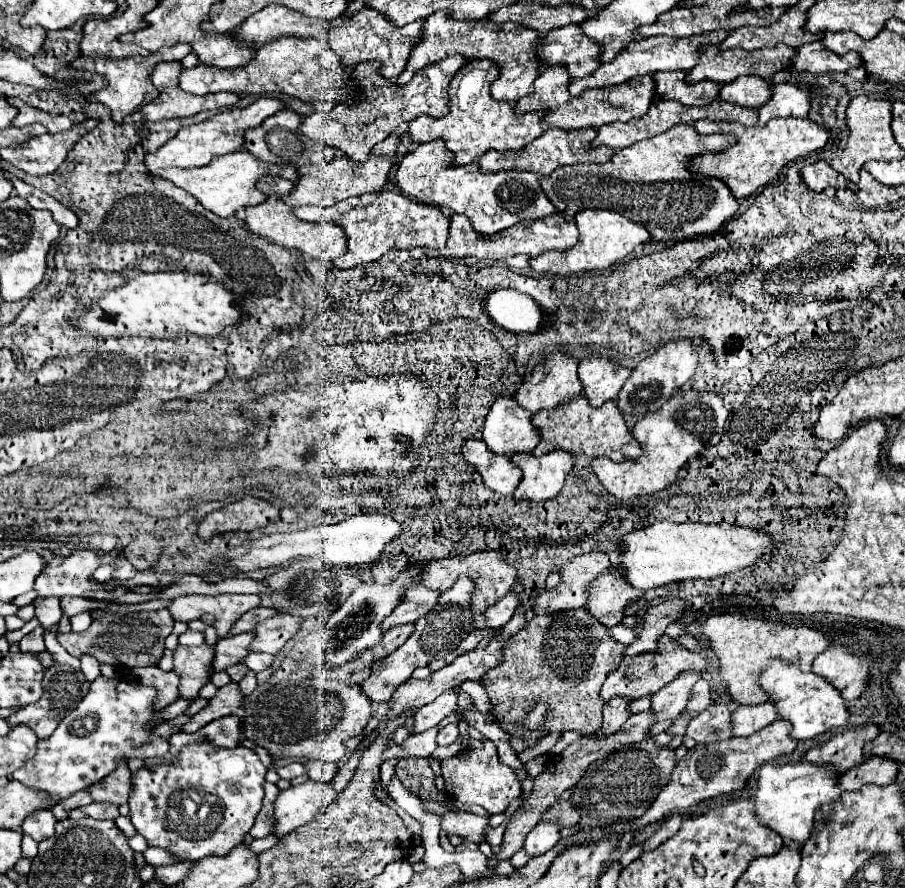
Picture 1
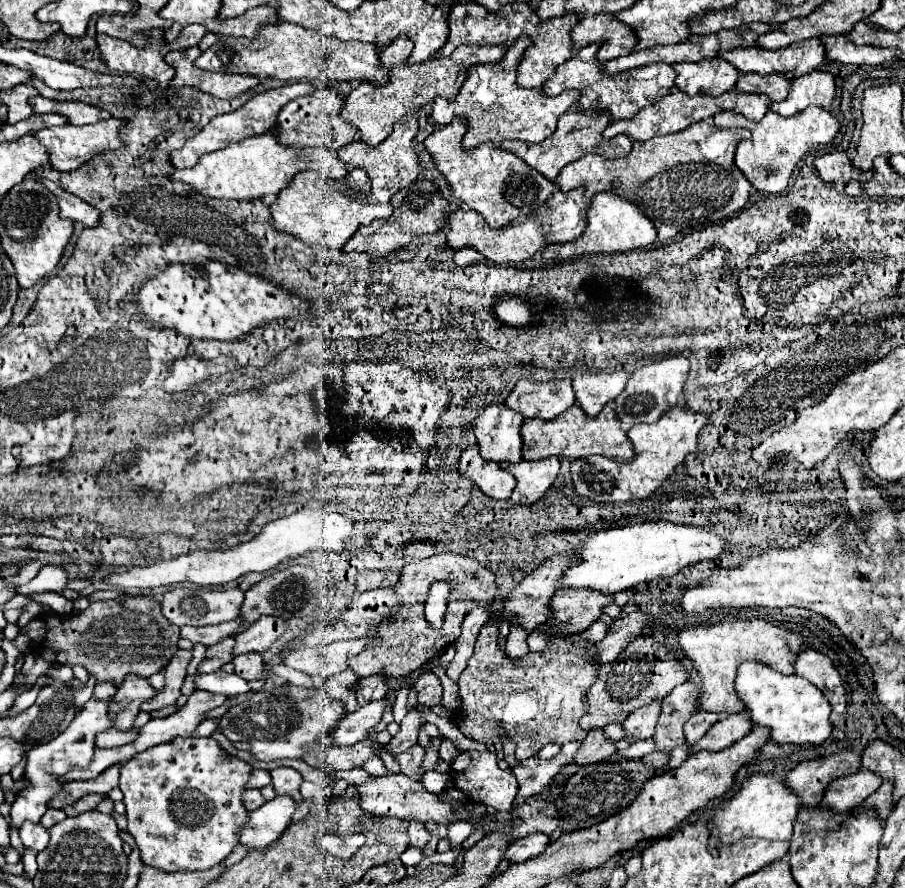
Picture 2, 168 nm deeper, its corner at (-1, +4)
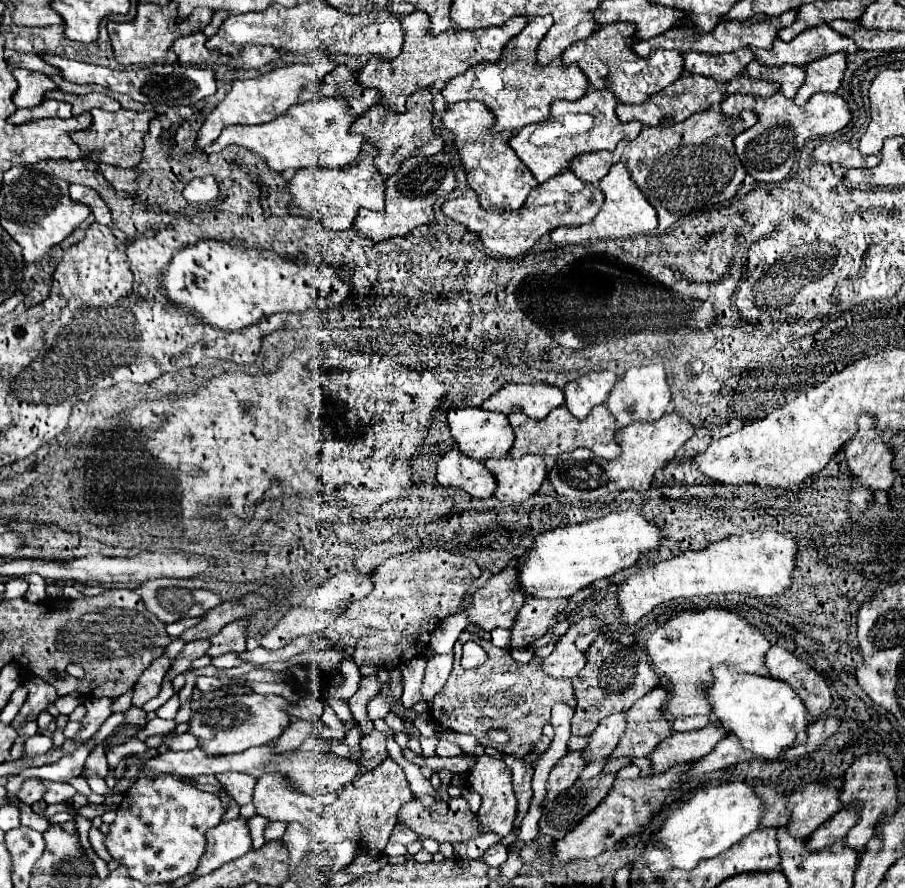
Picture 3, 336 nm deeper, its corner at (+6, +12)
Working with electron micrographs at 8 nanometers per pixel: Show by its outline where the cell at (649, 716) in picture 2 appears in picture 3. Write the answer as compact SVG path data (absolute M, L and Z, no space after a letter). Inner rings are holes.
M611 714L603 718L595 728L595 732L589 734L585 746L587 754L583 754L585 764L605 760L617 746L617 738L623 734L623 730L625 730L625 714Z

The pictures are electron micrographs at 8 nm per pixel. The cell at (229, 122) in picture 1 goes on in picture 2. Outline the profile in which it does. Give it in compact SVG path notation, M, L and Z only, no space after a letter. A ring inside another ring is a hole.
M294 82L294 84L286 84L282 88L274 88L274 90L266 90L262 94L256 94L252 100L248 100L244 106L240 106L238 110L234 112L228 112L228 114L222 114L222 116L216 116L212 118L198 134L194 134L192 138L186 140L186 144L180 148L180 150L174 150L170 154L170 162L174 168L192 168L198 164L200 156L208 154L208 152L216 152L216 150L222 150L234 142L242 142L246 138L252 138L252 136L258 136L258 134L264 134L268 132L274 124L276 124L276 116L280 112L280 108L294 100L294 98L300 98L300 96L308 96L312 94L316 88L310 84L310 82Z

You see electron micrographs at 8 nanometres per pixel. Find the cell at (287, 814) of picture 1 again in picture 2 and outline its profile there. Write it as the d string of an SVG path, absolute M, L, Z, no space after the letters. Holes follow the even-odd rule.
M276 796L266 802L262 808L252 812L248 826L244 826L244 834L240 834L240 844L256 850L270 846L292 824L296 808L298 800L292 796Z

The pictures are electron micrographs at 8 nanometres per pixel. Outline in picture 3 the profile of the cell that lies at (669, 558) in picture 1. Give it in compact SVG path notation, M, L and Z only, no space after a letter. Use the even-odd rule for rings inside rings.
M635 510L611 512L599 520L589 520L571 526L559 526L543 532L533 540L533 546L521 556L519 590L535 598L573 596L595 580L613 576L619 570L633 566L641 554L655 548L663 540L663 530L647 522Z

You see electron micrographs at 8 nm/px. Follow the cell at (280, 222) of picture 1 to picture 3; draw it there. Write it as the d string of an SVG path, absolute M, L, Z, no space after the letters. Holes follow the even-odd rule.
M365 142L361 154L357 156L357 162L351 162L345 168L301 168L293 174L289 180L289 192L293 196L293 214L301 216L319 216L323 226L329 230L349 230L353 226L353 220L359 212L359 208L369 210L383 210L385 206L385 176L375 166L377 146L371 146L371 142Z

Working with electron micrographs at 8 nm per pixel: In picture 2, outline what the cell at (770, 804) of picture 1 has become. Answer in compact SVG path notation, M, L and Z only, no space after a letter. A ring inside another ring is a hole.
M770 772L754 774L750 780L742 784L742 790L728 804L724 804L724 808L718 810L718 814L710 820L710 828L714 830L714 838L710 842L712 854L716 854L716 848L714 848L716 840L732 844L744 836L756 836L756 838L790 842L800 804L802 804L800 794L788 788L780 776Z

